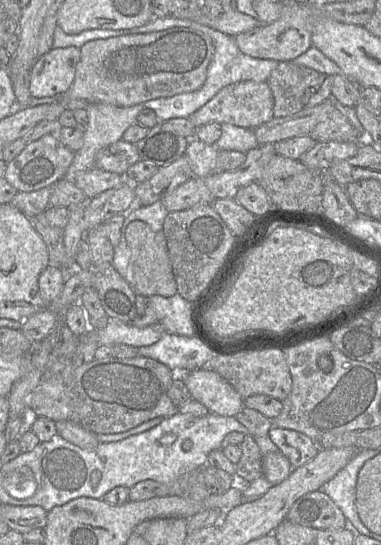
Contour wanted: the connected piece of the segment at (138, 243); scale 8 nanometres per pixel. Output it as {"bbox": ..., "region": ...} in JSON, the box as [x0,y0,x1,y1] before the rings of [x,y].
{"bbox":[125,221,177,297],"region":[[[142,221],[131,222],[126,229],[126,242],[130,249],[128,273],[125,280],[136,294],[150,297],[160,295],[171,297],[177,293],[177,285],[169,260],[163,230],[154,232]]]}

